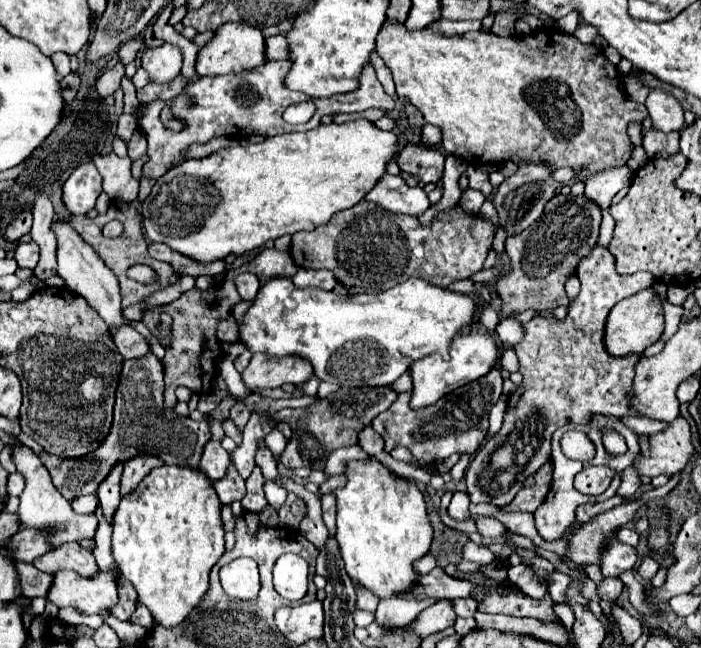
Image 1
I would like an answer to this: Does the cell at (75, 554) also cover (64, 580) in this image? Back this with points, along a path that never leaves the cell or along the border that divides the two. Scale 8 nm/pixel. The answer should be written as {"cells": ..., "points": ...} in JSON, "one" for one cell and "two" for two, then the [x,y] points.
{"cells":"two","points":[[53,574],[60,570],[73,570],[80,574],[80,576],[92,577],[99,570]]}

